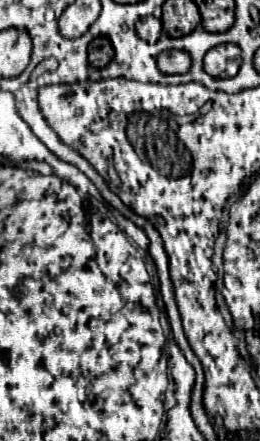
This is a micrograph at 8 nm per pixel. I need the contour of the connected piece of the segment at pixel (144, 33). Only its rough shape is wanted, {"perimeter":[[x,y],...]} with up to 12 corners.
{"perimeter":[[155,16],[135,24],[137,36],[155,44],[161,36],[161,22]]}

